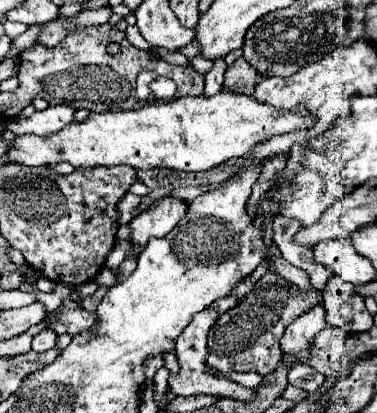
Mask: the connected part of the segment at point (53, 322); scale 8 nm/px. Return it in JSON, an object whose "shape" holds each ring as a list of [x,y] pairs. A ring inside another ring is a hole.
{"shape":[[[64,298],[54,312],[48,312],[46,320],[48,328],[52,328],[56,334],[70,334],[70,336],[76,336],[96,326],[96,314],[86,312],[80,304],[74,304],[70,298]]]}

